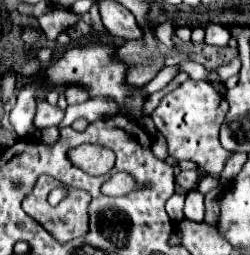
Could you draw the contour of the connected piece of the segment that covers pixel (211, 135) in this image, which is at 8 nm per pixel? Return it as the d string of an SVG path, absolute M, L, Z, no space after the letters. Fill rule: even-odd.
M188 79L162 99L162 103L152 113L152 121L156 129L166 137L170 157L174 157L176 161L194 161L206 175L218 175L226 159L232 155L218 141L218 129L226 113L228 101L224 99L224 95L220 95L208 81Z

